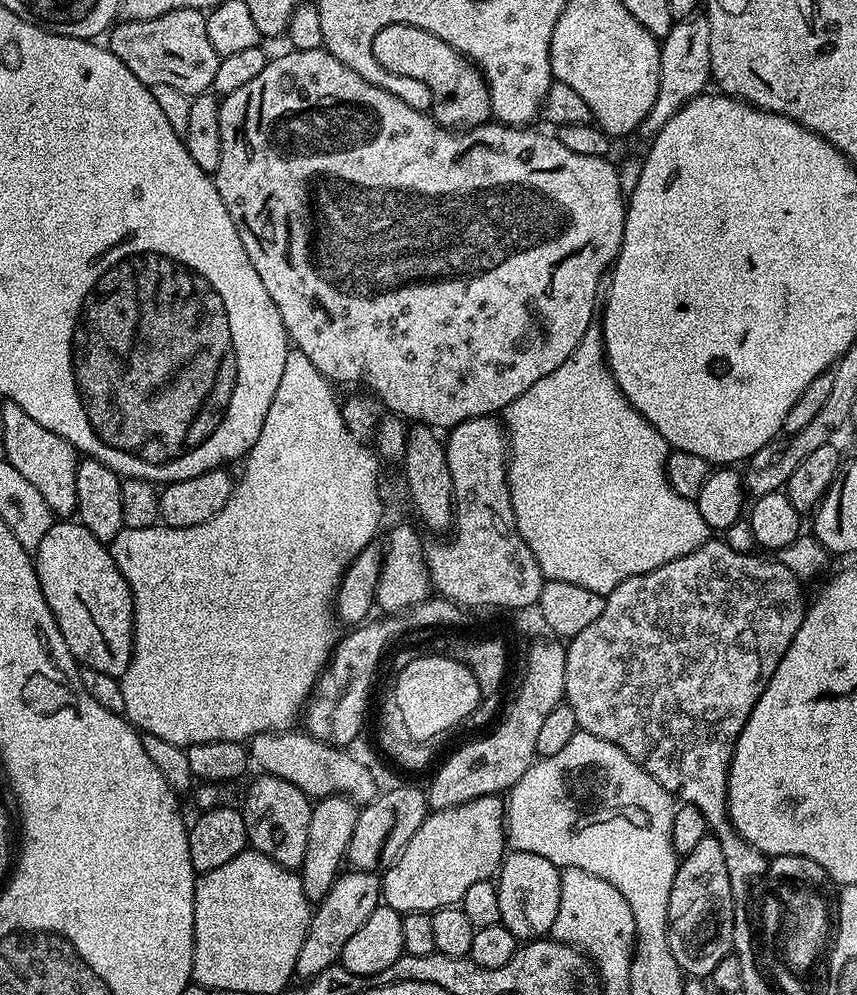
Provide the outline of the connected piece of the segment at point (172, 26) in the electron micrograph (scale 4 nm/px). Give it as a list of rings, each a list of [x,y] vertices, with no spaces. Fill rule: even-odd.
[[[199,8],[170,10],[170,14],[158,14],[158,18],[149,20],[124,20],[107,33],[106,47],[143,84],[174,86],[191,98],[212,88],[220,65],[220,55],[210,46],[210,34],[206,34],[207,21]]]

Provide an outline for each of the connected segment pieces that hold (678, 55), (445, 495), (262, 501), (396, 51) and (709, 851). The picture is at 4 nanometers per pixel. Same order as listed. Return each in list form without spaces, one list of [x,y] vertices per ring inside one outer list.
[[[704,14],[692,16],[689,20],[678,20],[673,23],[668,36],[663,37],[660,44],[660,77],[658,78],[658,98],[654,98],[654,106],[650,106],[650,114],[646,114],[642,128],[648,134],[659,132],[686,101],[701,95],[710,84],[712,67],[710,66],[710,26]]]
[[[413,423],[404,447],[402,465],[404,480],[408,483],[408,496],[424,524],[447,533],[454,524],[454,501],[452,498],[452,475],[448,465],[448,450],[443,439],[426,424]]]
[[[294,346],[289,347],[286,354],[286,366],[282,369],[282,379],[278,382],[278,390],[274,390],[274,402],[270,402],[270,410],[266,410],[266,422],[262,422],[262,434],[258,434],[258,442],[254,442],[254,446],[248,451],[247,459],[243,461],[243,464],[245,463],[244,473],[241,474],[240,480],[238,476],[235,481],[232,496],[226,502],[226,506],[222,506],[222,510],[218,514],[214,514],[214,518],[206,518],[206,522],[202,522],[198,526],[186,526],[185,528],[169,528],[167,526],[157,526],[155,528],[124,527],[111,540],[110,551],[116,557],[118,570],[122,574],[122,578],[126,578],[132,595],[132,657],[130,658],[130,666],[124,671],[123,676],[119,677],[122,686],[122,699],[126,702],[124,716],[128,723],[139,729],[141,733],[163,738],[165,742],[174,742],[174,746],[187,750],[193,744],[201,744],[202,742],[218,742],[219,740],[248,742],[259,732],[288,730],[293,727],[292,716],[299,717],[303,713],[308,698],[312,694],[312,688],[316,685],[316,679],[320,677],[321,672],[328,665],[328,660],[332,657],[332,649],[336,647],[338,641],[338,632],[335,632],[332,627],[337,627],[338,624],[334,605],[336,603],[336,592],[340,589],[340,579],[344,577],[344,572],[348,569],[350,558],[358,555],[363,548],[377,539],[376,523],[384,516],[384,504],[380,501],[381,461],[378,459],[377,453],[365,441],[360,440],[354,434],[350,434],[350,430],[344,421],[341,401],[339,399],[336,401],[332,388],[333,385],[310,362],[310,358],[306,358],[306,354],[302,354],[302,350],[298,350]]]
[[[391,24],[382,26],[382,30],[374,34],[372,49],[382,70],[390,70],[390,74],[398,74],[402,78],[418,78],[418,82],[426,82],[432,92],[430,115],[443,128],[467,130],[485,123],[492,116],[492,99],[484,73],[473,60],[456,52],[454,46],[442,42],[442,38],[418,26]]]
[[[707,834],[676,865],[674,886],[668,899],[668,941],[674,962],[688,976],[711,977],[722,958],[733,955],[738,905],[732,900],[730,875],[719,838]]]

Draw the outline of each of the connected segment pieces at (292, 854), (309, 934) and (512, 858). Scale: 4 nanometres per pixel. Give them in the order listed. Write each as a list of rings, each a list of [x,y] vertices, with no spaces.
[[[257,775],[257,780],[244,796],[242,811],[246,822],[249,845],[255,851],[266,854],[283,868],[299,870],[306,858],[306,840],[310,834],[310,814],[313,801],[298,786],[277,776]]]
[[[344,870],[332,883],[332,889],[326,898],[319,901],[313,911],[312,920],[306,930],[306,942],[298,950],[295,975],[300,978],[311,978],[322,970],[333,967],[342,954],[342,946],[362,927],[362,922],[370,918],[375,908],[382,904],[382,880],[375,872]]]
[[[509,851],[505,855],[495,881],[498,890],[500,923],[505,924],[517,941],[527,942],[544,938],[551,933],[554,918],[558,918],[560,901],[560,873],[553,861],[542,858],[538,852]]]

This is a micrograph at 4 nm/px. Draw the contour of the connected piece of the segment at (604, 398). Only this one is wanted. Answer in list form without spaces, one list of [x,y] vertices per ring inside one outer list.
[[[592,319],[590,326],[586,330],[586,334],[582,334],[582,342],[578,342],[574,354],[570,354],[570,358],[566,362],[562,362],[562,366],[558,366],[558,370],[550,370],[550,374],[546,374],[546,378],[538,378],[538,382],[534,382],[534,386],[530,386],[530,390],[526,390],[526,394],[518,394],[518,398],[514,398],[514,402],[510,402],[502,409],[502,423],[506,429],[508,447],[510,449],[508,458],[508,489],[510,490],[510,498],[512,499],[512,505],[514,506],[516,529],[522,534],[526,546],[530,546],[530,550],[534,554],[538,566],[544,571],[547,579],[574,582],[574,586],[586,586],[586,590],[594,590],[599,596],[607,597],[608,593],[613,592],[613,590],[615,590],[626,578],[634,578],[638,574],[646,574],[650,570],[654,570],[666,562],[678,559],[679,556],[690,554],[694,550],[698,550],[698,546],[702,546],[710,539],[710,530],[706,526],[706,522],[702,522],[702,514],[698,514],[698,506],[696,505],[695,500],[682,498],[670,486],[668,476],[664,472],[664,467],[668,461],[668,453],[670,451],[666,438],[662,438],[662,434],[658,434],[658,430],[654,430],[654,426],[650,426],[650,422],[646,422],[646,418],[642,418],[642,414],[638,414],[638,410],[636,410],[630,401],[628,401],[620,392],[618,382],[613,378],[612,372],[609,370],[604,358],[604,325],[599,319]]]

